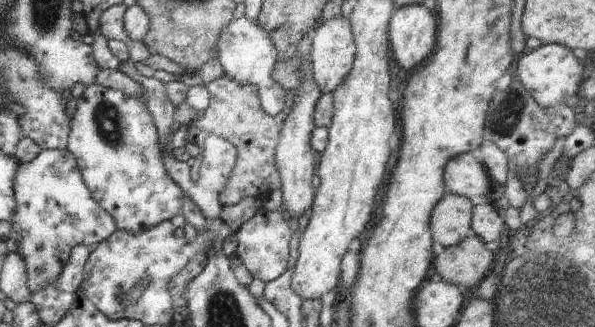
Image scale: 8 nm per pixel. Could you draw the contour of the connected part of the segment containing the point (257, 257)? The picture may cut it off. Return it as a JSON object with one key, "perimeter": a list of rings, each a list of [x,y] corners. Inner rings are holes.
{"perimeter":[[[260,207],[235,233],[238,241],[236,255],[255,278],[265,283],[275,280],[286,271],[288,255],[290,255],[290,239],[296,227],[293,221],[286,223],[282,219],[282,212],[283,209],[267,211]]]}

